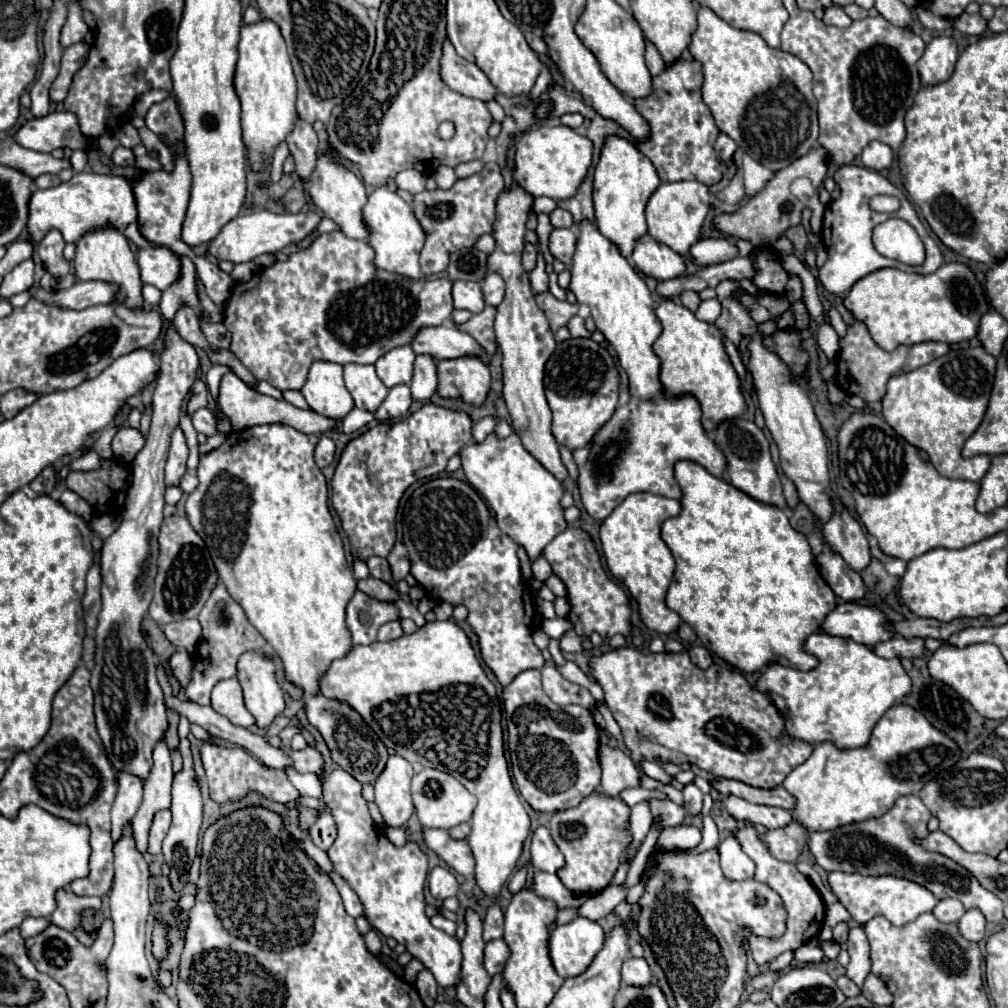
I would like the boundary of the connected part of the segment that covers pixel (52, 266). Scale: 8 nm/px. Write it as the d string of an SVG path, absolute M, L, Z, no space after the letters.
M51 230L45 234L45 238L37 244L37 254L45 264L45 270L55 276L65 276L69 272L69 262L63 258L65 240L59 230Z

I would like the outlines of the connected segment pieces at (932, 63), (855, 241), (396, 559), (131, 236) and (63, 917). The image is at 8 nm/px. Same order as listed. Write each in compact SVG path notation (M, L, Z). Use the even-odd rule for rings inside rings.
M935 36L927 48L923 58L919 60L919 76L923 84L939 84L951 76L957 60L957 42L951 36Z
M845 164L833 174L833 180L841 188L841 196L827 206L825 220L823 220L823 230L821 230L821 240L823 240L823 246L825 246L827 254L829 254L829 258L827 258L825 266L819 268L819 282L825 286L827 292L843 294L859 278L863 278L863 276L867 276L867 274L871 274L875 270L881 270L881 268L899 268L899 270L905 270L905 272L915 272L915 274L925 276L925 274L933 274L943 264L943 256L941 256L939 246L935 244L935 240L927 234L927 230L919 222L913 206L909 204L905 194L901 190L897 190L887 178L883 178L879 172L869 170L865 166ZM875 194L887 194L887 196L899 198L901 208L897 212L893 212L893 214L879 214L879 212L869 210L869 198L875 196ZM889 218L901 218L901 220L909 222L913 228L917 228L917 234L921 236L921 240L925 244L925 250L927 250L927 258L925 258L923 266L913 268L913 266L903 266L901 262L887 262L887 258L881 258L881 254L875 252L875 248L871 244L871 230L879 222L889 220Z
M401 542L395 544L395 548L387 556L387 562L389 562L389 568L391 568L393 580L395 582L405 580L405 576L409 574L409 558L407 558L407 550L405 550L405 546Z
M129 224L127 226L127 230L123 232L125 234L125 238L129 240L129 242L133 242L137 248L147 248L149 244L147 244L147 240L141 236L141 232L139 232L139 226L137 224Z
M59 888L55 894L57 908L55 912L47 918L51 924L71 932L83 946L91 946L97 940L97 932L89 932L81 926L83 920L83 910L87 908L99 908L101 900L97 896L77 896L69 888Z

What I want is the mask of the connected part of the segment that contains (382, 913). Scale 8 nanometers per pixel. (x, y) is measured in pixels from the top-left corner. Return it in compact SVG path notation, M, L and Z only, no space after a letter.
M333 768L325 774L323 802L333 814L339 830L339 836L327 850L327 856L333 862L333 870L359 896L369 924L383 936L393 936L403 944L411 956L423 962L439 986L455 986L459 982L461 964L459 940L433 928L425 914L423 886L427 878L427 856L413 842L397 848L379 828L375 828L367 802L361 796L361 784L343 768Z

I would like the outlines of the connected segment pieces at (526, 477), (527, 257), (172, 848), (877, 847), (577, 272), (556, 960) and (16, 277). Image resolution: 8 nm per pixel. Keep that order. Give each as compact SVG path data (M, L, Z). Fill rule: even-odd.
M493 432L483 442L465 446L459 456L467 482L487 500L501 532L521 544L531 560L537 558L543 548L567 528L563 508L559 506L563 484L523 448L517 434L499 438Z
M527 242L523 248L523 268L529 272L535 266L535 260L537 260L537 246Z
M187 738L179 742L179 750L183 759L181 772L174 775L173 779L173 804L171 804L171 814L173 822L171 828L163 840L163 858L169 866L169 884L173 892L183 890L185 884L189 884L189 868L193 864L193 858L197 856L197 842L199 842L199 830L201 830L201 812L203 812L203 802L201 802L201 790L197 784L196 773L193 768L193 757L190 749L190 742Z
M901 796L895 806L879 816L865 822L855 822L847 826L839 826L835 830L811 832L809 834L809 850L815 856L817 864L827 872L857 872L861 876L897 876L917 882L919 886L933 892L939 900L957 898L967 910L977 908L983 912L987 922L1003 922L1003 902L997 896L991 896L963 866L953 862L951 858L929 852L915 840L927 838L927 822L931 812L919 800L919 796Z
M581 220L577 228L579 228L579 238L577 238L577 252L573 254L573 264L571 264L569 290L577 296L579 304L589 304L597 330L601 330L603 336L609 340L609 344L617 350L619 364L629 376L629 392L631 392L631 400L625 406L619 406L611 416L611 420L597 432L599 434L597 438L607 436L607 440L601 440L601 442L597 440L591 446L579 448L573 452L573 458L579 466L577 484L579 484L583 506L595 520L605 520L617 504L621 504L629 494L635 494L635 492L651 492L651 494L679 500L681 490L673 478L673 464L677 460L697 462L703 468L707 468L711 474L721 478L725 472L725 456L719 452L715 442L707 438L701 426L701 408L693 396L683 396L677 400L665 400L661 396L659 358L651 350L653 342L661 334L661 324L653 312L653 298L647 284L635 272L635 268L627 262L627 258L619 252L619 246L607 240L591 220Z
M575 918L569 924L557 926L549 936L549 956L559 976L571 978L587 970L605 934L601 926L587 918Z
M25 260L21 262L19 266L15 266L5 278L3 278L3 284L1 284L1 296L3 298L11 298L19 292L25 292L33 286L35 278L33 278L33 260Z

